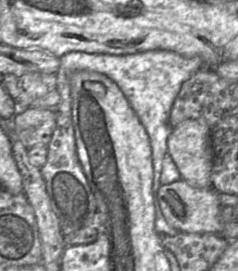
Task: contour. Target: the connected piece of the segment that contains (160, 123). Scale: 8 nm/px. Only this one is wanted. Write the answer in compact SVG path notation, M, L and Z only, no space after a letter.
M150 50L127 55L96 54L80 51L69 52L62 57L61 66L57 72L57 91L61 102L56 111L72 114L72 94L70 78L74 72L90 70L106 75L113 80L124 93L133 110L144 125L152 148L153 159L153 197L156 206L155 227L159 235L176 236L180 232L171 227L161 211L158 191L161 186L160 177L162 163L168 152L168 138L172 131L169 125L170 111L182 84L196 71L204 67L204 61L198 57L185 57L168 50Z

